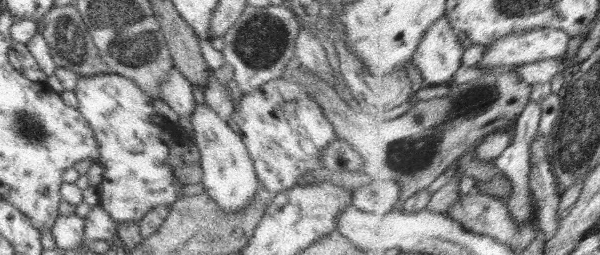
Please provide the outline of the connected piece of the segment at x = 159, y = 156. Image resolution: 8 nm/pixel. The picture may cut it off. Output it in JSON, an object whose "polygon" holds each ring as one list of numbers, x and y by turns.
{"polygon":[[99,73,80,76,73,91,78,100,78,111,89,122,98,144,97,162,103,168,103,181,100,183,101,198,98,204,118,224,138,222,153,207,172,205,178,199,177,193,184,187,184,184,181,184,182,182,174,175,174,170,168,161,172,145,182,141,180,127,159,115,153,107,154,98,139,88,132,78,122,74]]}

